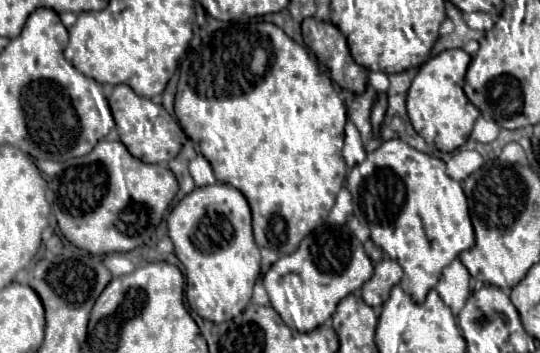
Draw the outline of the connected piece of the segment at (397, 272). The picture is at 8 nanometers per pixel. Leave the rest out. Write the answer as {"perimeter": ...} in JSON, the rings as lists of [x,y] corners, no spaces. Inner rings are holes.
{"perimeter":[[[382,259],[380,263],[376,263],[374,267],[374,275],[368,283],[364,283],[362,287],[362,299],[378,309],[382,307],[382,303],[388,299],[390,289],[402,279],[402,267],[392,261],[392,259]]]}

